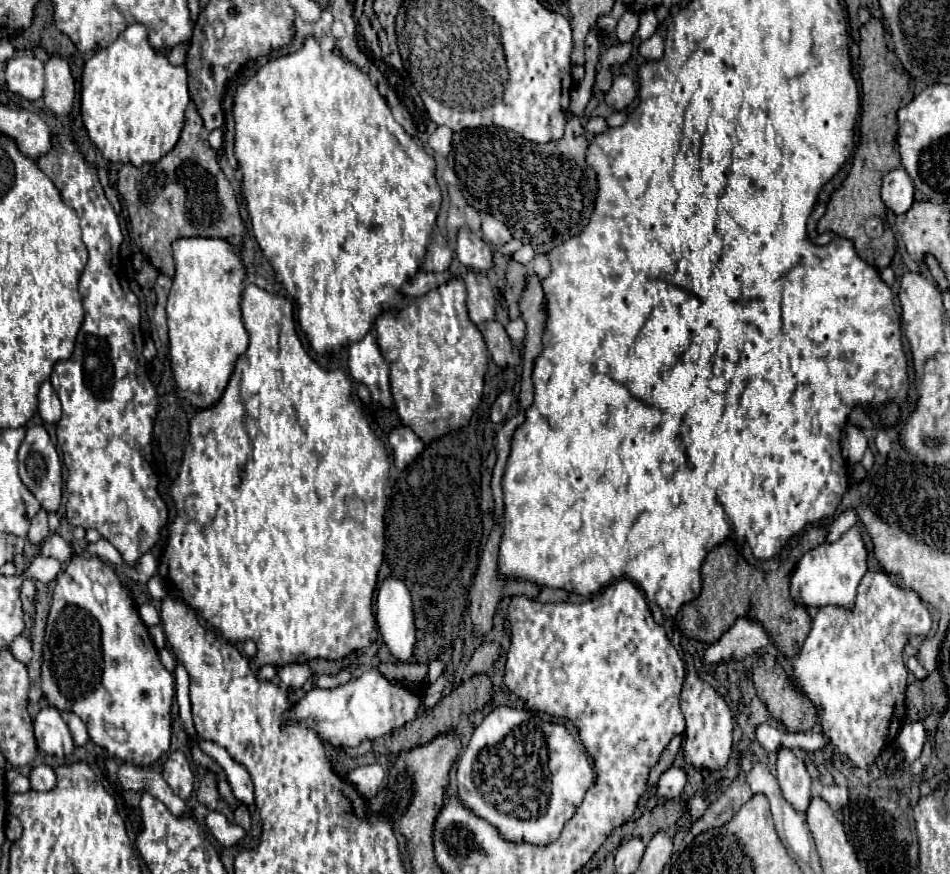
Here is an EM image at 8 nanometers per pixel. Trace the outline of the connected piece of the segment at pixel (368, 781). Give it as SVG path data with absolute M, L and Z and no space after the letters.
M365 765L349 773L349 781L359 789L359 793L371 799L377 793L385 778L385 771L381 765Z

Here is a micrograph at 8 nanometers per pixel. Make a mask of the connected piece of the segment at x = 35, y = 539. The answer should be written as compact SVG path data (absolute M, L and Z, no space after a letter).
M39 509L37 515L33 517L31 521L31 529L29 529L29 541L33 547L41 545L45 541L45 537L49 535L49 529L47 529L47 511Z

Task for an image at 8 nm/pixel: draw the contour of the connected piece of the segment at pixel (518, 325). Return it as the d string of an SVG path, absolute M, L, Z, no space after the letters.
M511 321L507 325L507 335L511 337L511 341L515 345L521 345L523 343L523 337L525 337L525 323L523 321Z

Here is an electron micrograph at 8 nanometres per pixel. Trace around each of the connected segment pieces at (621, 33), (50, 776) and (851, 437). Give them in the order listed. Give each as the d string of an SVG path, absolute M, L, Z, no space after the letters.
M627 9L627 11L623 13L623 17L619 19L619 23L617 23L615 35L619 37L621 43L627 43L627 41L633 39L633 35L635 35L635 31L637 31L637 25L639 25L637 13L633 13L631 9Z
M39 765L31 771L29 775L31 779L31 787L33 791L53 791L55 789L55 783L57 783L57 775L51 767L47 765Z
M847 425L847 427L843 429L841 447L843 447L843 453L847 453L849 463L859 463L859 461L863 459L865 449L867 449L867 439L863 437L863 433L861 433L859 427Z

